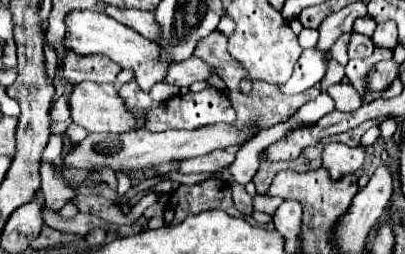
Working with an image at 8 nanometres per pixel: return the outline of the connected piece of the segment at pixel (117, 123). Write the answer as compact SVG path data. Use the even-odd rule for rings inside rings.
M96 82L74 84L68 96L68 106L72 122L82 126L86 132L130 132L134 128L140 128L146 120L144 114L144 118L138 122L138 118L124 106L122 98L116 94L112 84L96 84Z

